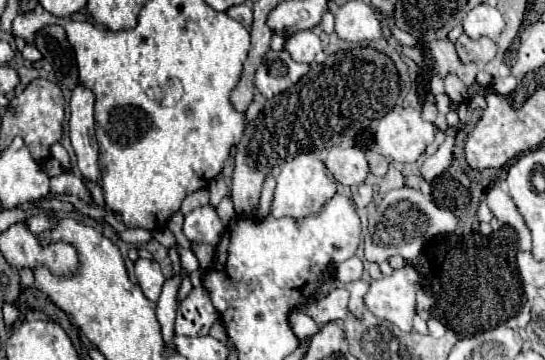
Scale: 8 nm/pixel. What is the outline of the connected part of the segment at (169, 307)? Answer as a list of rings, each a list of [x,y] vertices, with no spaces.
[[[170,248],[170,260],[172,260],[172,280],[164,282],[164,288],[162,288],[162,294],[160,294],[160,300],[158,300],[158,306],[156,306],[156,318],[160,322],[160,328],[162,328],[162,338],[166,344],[170,344],[172,336],[174,336],[174,318],[176,318],[176,310],[178,310],[178,300],[176,300],[176,290],[178,290],[178,284],[180,284],[180,276],[178,276],[178,270],[180,270],[180,260],[178,260],[178,254],[174,248]]]

